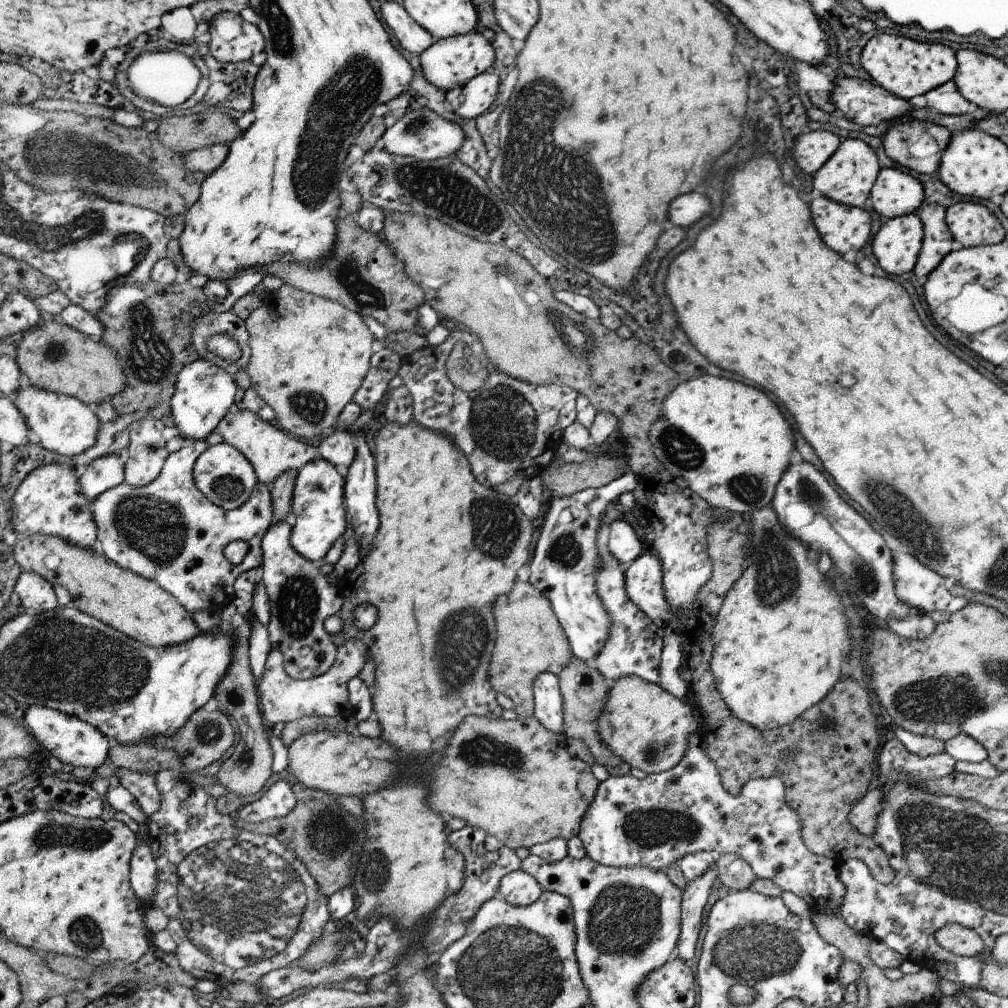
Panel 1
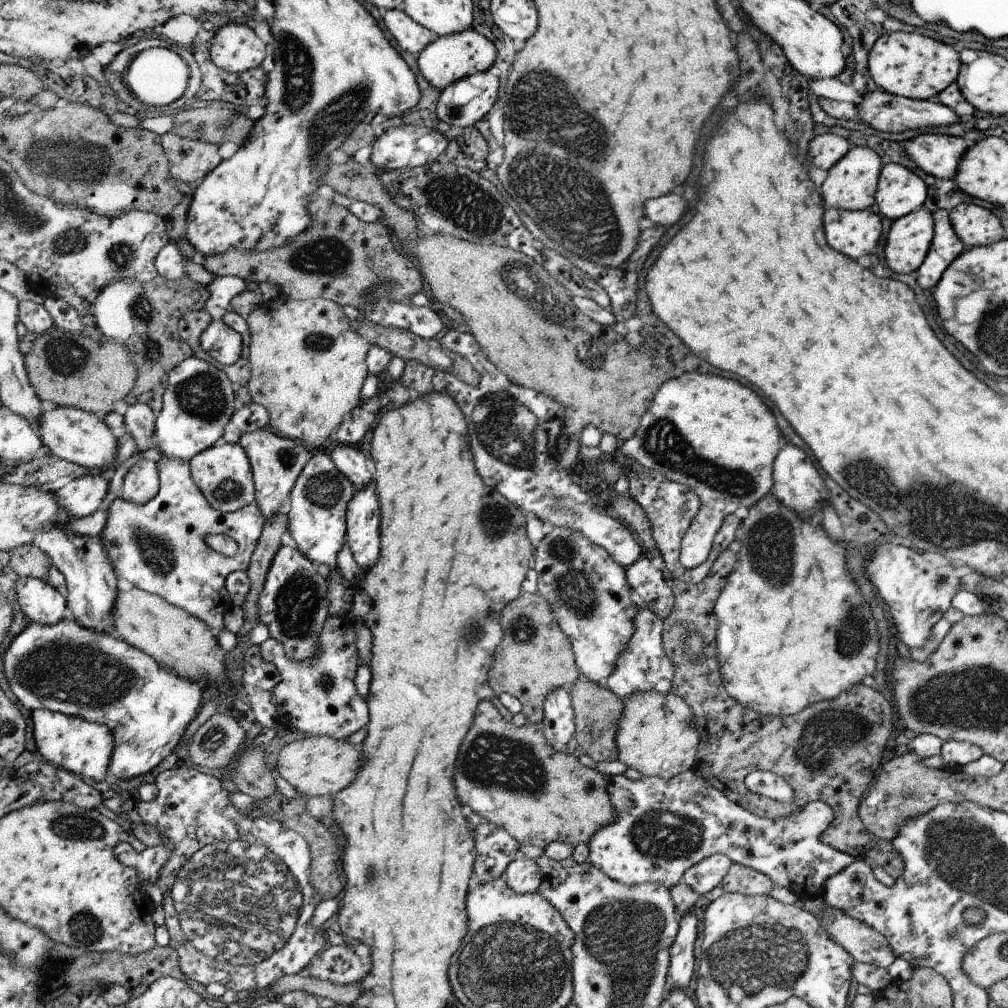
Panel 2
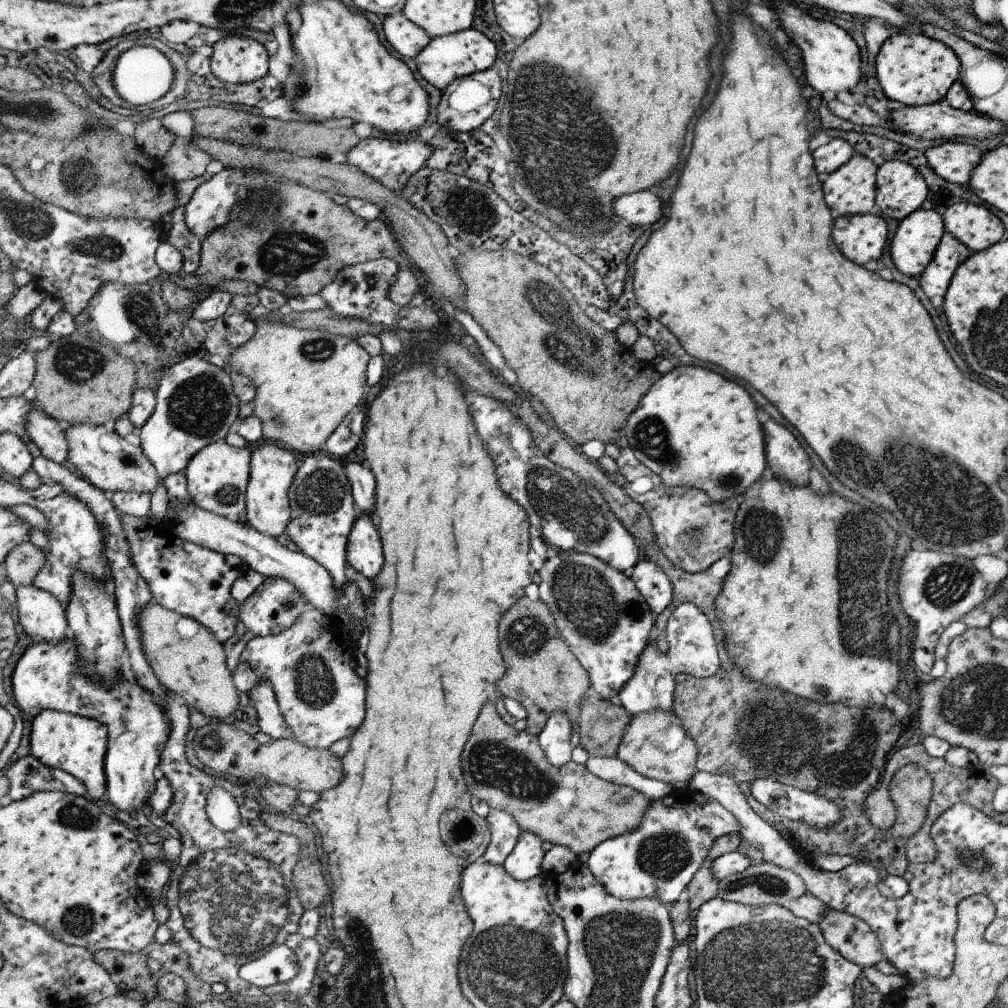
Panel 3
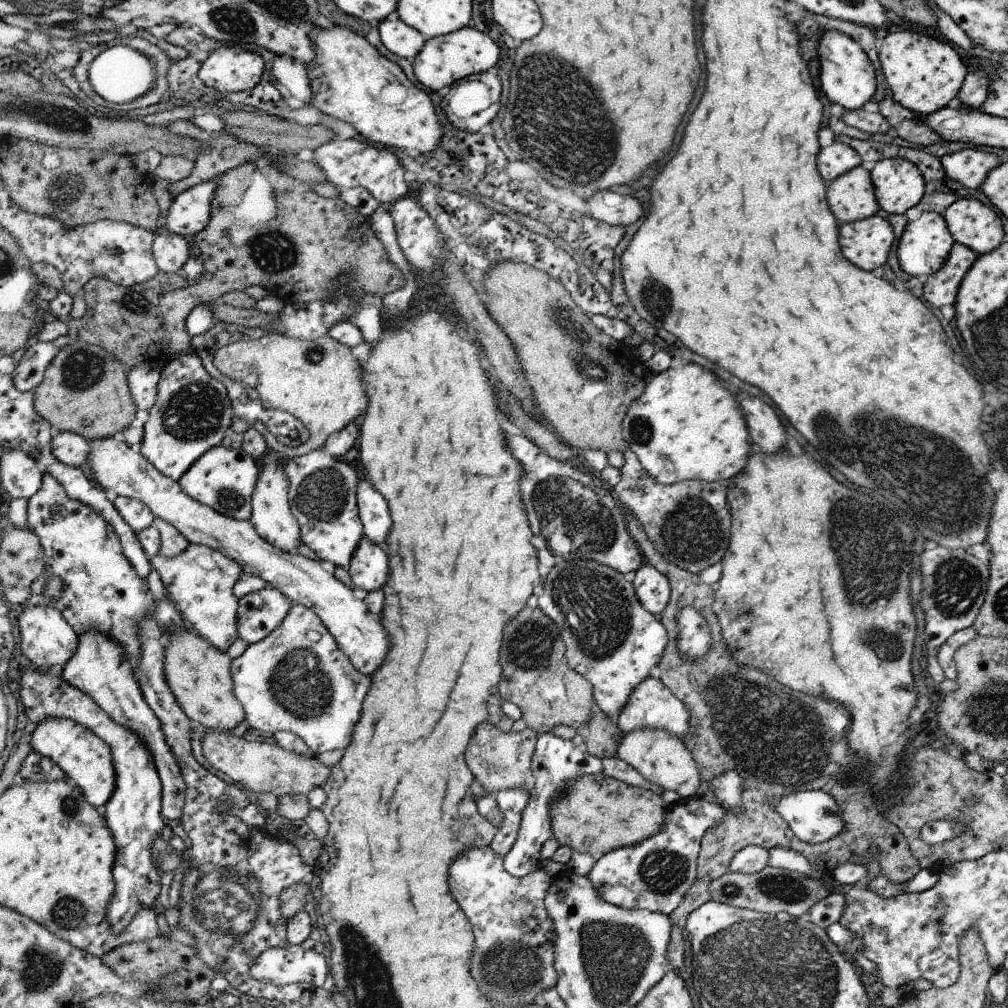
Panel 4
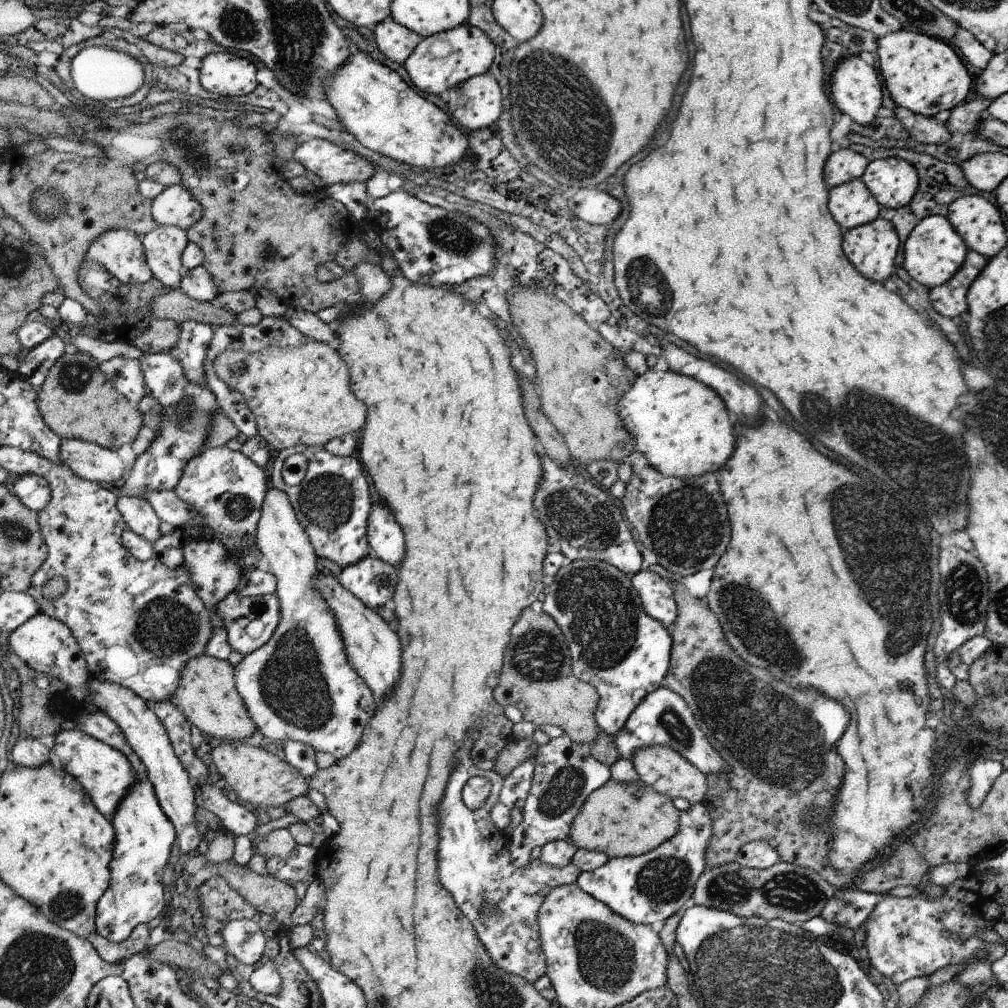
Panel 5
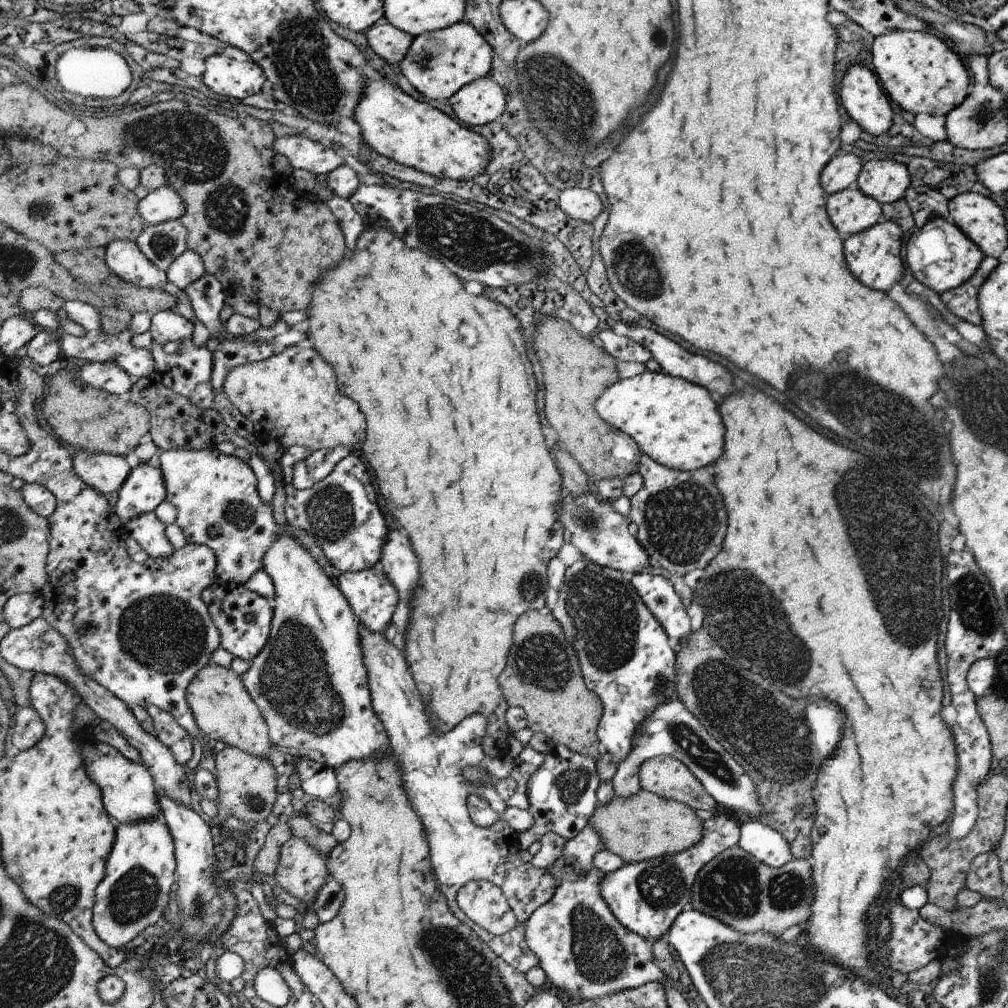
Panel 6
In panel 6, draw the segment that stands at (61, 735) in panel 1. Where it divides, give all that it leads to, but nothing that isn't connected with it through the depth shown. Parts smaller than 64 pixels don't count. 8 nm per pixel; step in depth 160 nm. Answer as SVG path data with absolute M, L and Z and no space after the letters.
M104 741L84 743L83 755L88 774L102 787L108 814L118 824L161 816L156 782L148 767L132 762Z

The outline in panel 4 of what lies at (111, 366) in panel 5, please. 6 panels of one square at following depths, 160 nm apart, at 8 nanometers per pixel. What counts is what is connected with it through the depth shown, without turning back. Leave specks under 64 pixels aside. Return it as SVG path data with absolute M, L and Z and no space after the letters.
M134 368L128 374L128 386L135 396L136 406L140 410L150 412L155 406L158 396L160 372L158 370L146 370L146 368Z

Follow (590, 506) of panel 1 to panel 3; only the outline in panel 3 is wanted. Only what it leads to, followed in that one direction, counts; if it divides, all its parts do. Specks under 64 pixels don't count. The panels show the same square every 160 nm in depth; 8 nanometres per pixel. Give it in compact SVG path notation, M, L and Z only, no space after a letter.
M551 547L547 561L537 573L541 578L538 585L539 598L551 607L559 633L588 671L591 688L602 698L615 700L624 683L632 678L636 663L650 640L650 630L654 622L647 600L640 600L640 591L632 578L627 578L622 571L610 566L596 555L580 551L562 551Z

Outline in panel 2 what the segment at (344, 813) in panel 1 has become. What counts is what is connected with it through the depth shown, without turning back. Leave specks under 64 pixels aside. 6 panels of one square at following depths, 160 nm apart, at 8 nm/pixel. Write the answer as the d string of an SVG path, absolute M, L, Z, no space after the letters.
M280 791L270 798L256 799L254 810L250 810L250 818L274 818L288 829L298 832L306 840L311 853L310 884L318 894L321 901L336 899L338 894L344 894L348 878L344 872L344 854L346 854L346 842L348 834L340 828L338 822L328 822L328 818L314 818L306 811L307 797L302 794L294 799L288 799Z

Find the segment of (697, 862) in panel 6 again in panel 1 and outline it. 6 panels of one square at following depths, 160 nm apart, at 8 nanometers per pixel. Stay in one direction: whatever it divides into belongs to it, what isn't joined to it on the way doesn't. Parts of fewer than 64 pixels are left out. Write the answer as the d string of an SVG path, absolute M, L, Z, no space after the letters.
M696 733L690 734L688 738L690 738L690 742L688 742L687 756L675 767L675 769L671 769L664 773L651 773L642 780L637 780L629 774L626 774L625 776L609 776L604 782L598 784L598 793L595 796L595 801L592 802L590 808L587 810L587 814L583 818L583 824L580 826L580 832L578 834L578 837L582 840L582 845L586 850L587 856L592 858L592 861L594 862L598 862L604 866L612 866L612 868L648 866L648 868L652 868L652 870L656 870L656 872L668 874L668 868L670 868L672 864L676 864L680 858L687 857L690 854L696 854L696 852L700 851L715 851L720 855L734 852L736 856L740 856L740 858L743 858L746 862L751 864L757 878L772 880L774 884L778 884L778 886L782 888L782 893L792 892L796 896L799 896L811 907L813 912L839 914L838 908L840 908L840 904L842 904L844 899L844 884L839 878L840 861L834 858L828 858L828 856L822 856L822 854L816 854L815 851L808 848L807 843L804 842L803 838L804 822L802 822L800 814L790 808L790 806L786 804L786 800L784 800L784 782L782 782L778 776L761 777L749 781L738 796L732 795L727 790L724 790L719 770L716 770L714 760L712 760L707 753L704 739Z

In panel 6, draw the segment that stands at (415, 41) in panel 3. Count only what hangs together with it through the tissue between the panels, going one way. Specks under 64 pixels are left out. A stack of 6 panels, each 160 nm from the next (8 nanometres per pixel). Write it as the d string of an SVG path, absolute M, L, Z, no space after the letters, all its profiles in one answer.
M385 19L371 26L365 34L372 50L390 64L400 64L404 61L414 42L414 36Z

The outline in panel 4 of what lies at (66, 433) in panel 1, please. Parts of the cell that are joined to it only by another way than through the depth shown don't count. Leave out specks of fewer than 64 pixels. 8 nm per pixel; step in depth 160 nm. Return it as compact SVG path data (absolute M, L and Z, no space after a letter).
M116 436L91 439L91 445L90 473L108 492L147 503L155 516L169 522L189 543L206 545L235 559L244 573L259 576L268 586L282 591L292 603L303 604L315 611L361 673L370 676L382 664L386 656L386 630L382 628L380 620L368 612L366 604L358 600L352 590L348 590L336 576L332 578L333 572L324 570L320 561L283 551L260 536L249 520L220 514L193 499L178 481L160 472L142 451L134 451L124 439Z

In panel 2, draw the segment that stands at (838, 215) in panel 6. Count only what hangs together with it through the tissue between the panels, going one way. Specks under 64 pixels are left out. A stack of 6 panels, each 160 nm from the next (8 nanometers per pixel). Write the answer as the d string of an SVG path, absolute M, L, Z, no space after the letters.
M851 146L851 151L840 162L836 162L832 169L828 170L828 178L820 186L824 204L836 210L862 211L872 209L874 192L876 192L882 164L880 156L874 150L870 150L866 146Z

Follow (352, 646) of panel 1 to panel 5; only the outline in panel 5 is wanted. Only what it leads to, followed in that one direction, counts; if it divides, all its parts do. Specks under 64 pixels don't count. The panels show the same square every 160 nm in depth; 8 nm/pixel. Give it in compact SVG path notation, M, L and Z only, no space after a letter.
M278 487L267 490L259 518L256 548L268 560L269 572L277 578L275 593L281 602L281 621L271 640L244 656L236 666L236 690L247 705L255 728L264 736L279 742L290 740L312 745L316 751L331 752L336 758L346 757L358 746L364 722L376 710L367 683L348 662L346 644L340 634L335 614L315 589L315 576L322 571L309 534L298 519L289 496Z

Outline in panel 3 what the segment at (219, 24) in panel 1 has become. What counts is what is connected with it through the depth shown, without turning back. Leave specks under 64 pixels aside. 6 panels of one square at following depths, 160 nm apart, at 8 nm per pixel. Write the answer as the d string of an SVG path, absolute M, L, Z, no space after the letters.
M228 34L213 44L210 66L216 80L244 84L261 79L270 69L264 45L239 34Z

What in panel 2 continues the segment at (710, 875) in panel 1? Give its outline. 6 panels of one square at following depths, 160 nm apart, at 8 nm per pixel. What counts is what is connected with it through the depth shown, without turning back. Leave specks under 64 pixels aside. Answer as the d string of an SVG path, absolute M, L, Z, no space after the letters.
M690 910L680 922L679 934L670 949L671 965L667 973L668 987L685 990L694 974L694 946L698 940L698 918Z

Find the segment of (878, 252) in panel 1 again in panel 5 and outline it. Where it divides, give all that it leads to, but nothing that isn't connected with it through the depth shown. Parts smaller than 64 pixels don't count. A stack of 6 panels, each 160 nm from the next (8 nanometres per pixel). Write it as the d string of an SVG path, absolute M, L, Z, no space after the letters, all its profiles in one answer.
M928 215L918 224L902 244L902 266L906 272L927 289L943 285L966 261L969 248L951 221L944 215Z

